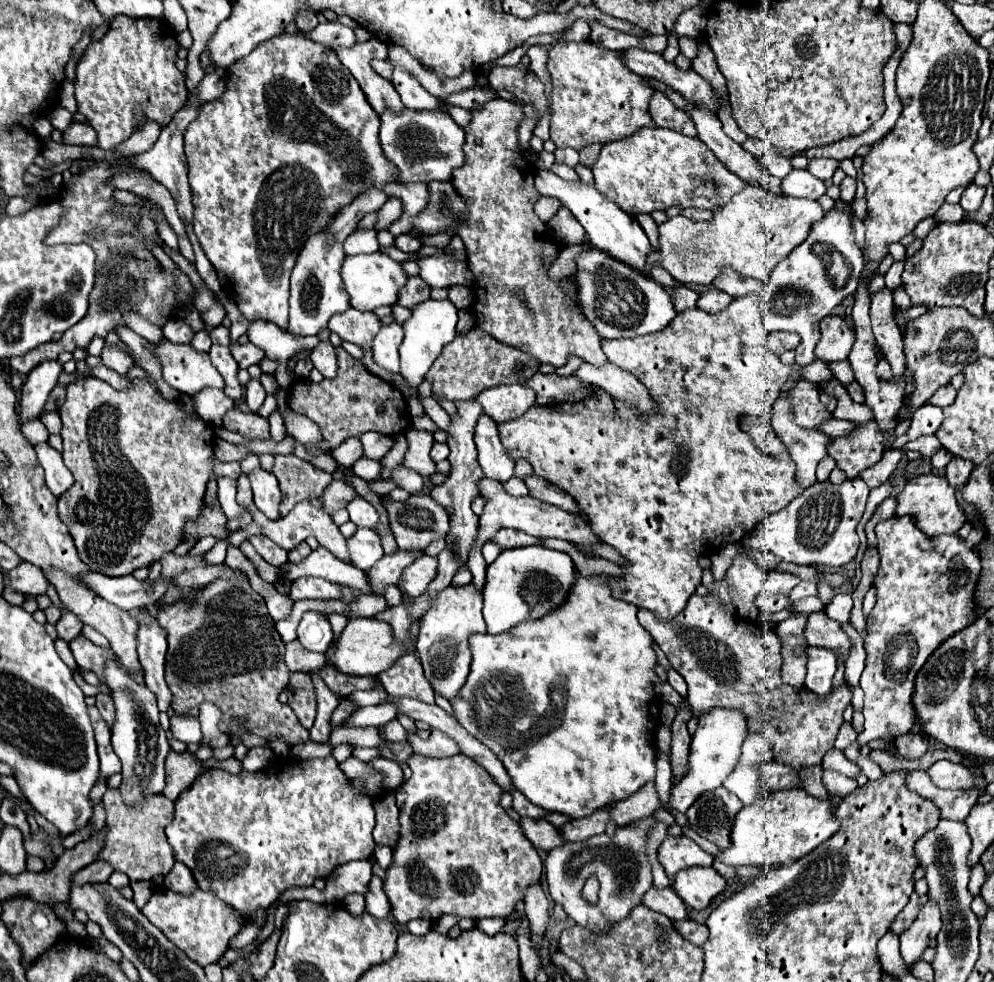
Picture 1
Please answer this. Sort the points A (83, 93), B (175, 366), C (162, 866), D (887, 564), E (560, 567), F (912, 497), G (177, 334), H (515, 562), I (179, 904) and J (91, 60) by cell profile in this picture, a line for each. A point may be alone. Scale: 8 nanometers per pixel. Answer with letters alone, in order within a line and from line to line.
A J
B
C
D
E H
F
G
I

